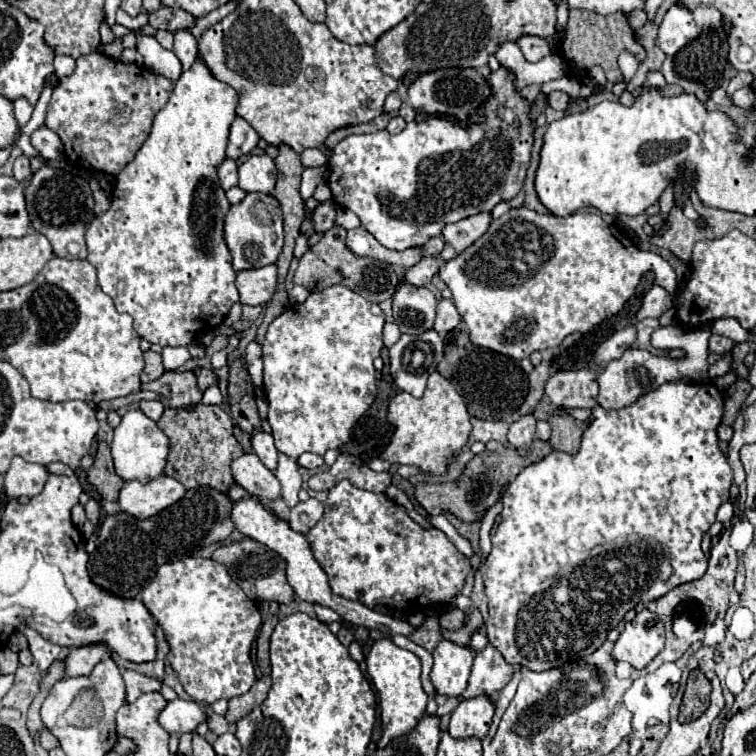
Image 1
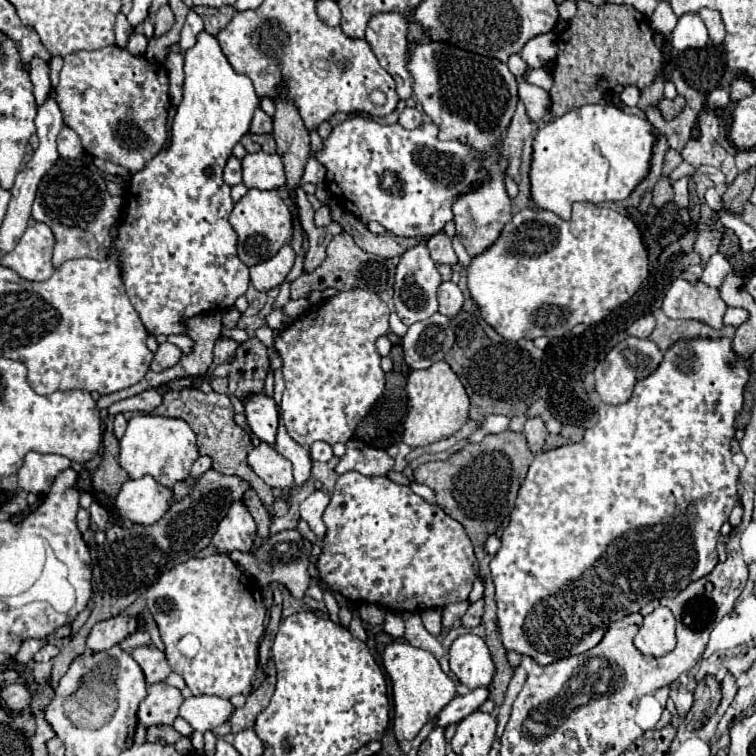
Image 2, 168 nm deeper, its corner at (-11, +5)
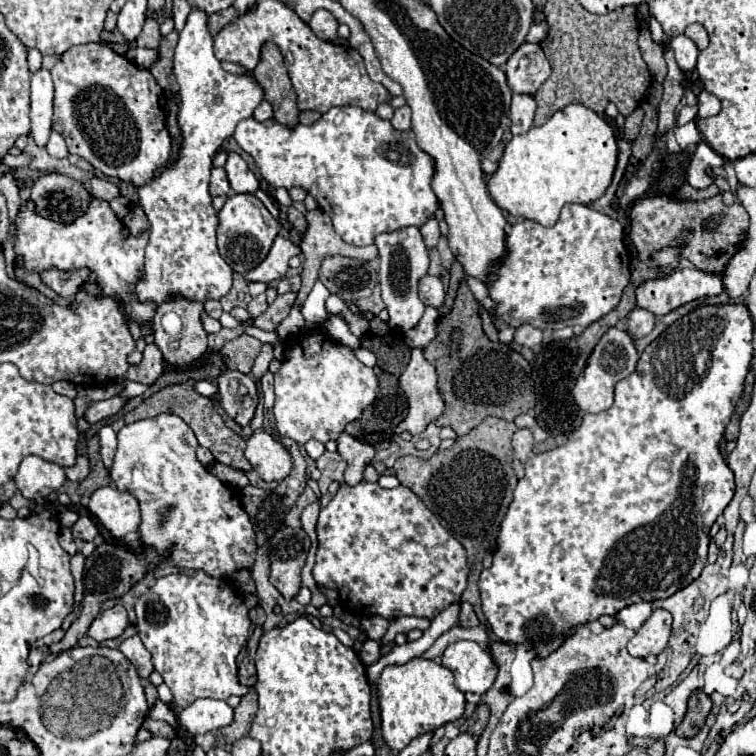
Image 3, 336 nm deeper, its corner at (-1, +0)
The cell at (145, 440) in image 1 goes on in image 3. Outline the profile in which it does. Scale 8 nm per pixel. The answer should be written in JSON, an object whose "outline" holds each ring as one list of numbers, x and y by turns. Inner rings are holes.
{"outline":[[165,413,165,415,157,415,157,417,153,417,153,419,141,419,141,421,135,421,135,423,131,423,131,425,125,425,119,433,117,433,117,437,119,437,119,445,117,445,117,451,115,451,115,459,113,459,113,467,111,467,111,477,113,477,113,483,115,483,115,487,119,489,119,491,129,491,131,495,135,495,137,499,139,499,139,505,141,505,141,527,139,527,139,531,141,531,141,541,145,543,145,545,151,545,151,547,155,547,159,553,165,553,165,551,169,551,169,549,173,549,171,551,171,561,177,565,177,567,185,567,185,569,195,569,195,571,205,571,205,573,209,573,209,575,213,575,213,577,229,577,233,571,237,571,237,569,241,569,241,567,247,567,247,569,251,569,253,567,253,559,255,559,255,531,253,531,253,525,251,525,251,521,249,521,249,515,245,513,245,509,241,507,241,497,239,497,239,493,233,489,229,489,227,485,223,485,217,477,213,477,199,461,197,461,197,457,195,457,195,449,199,447,199,443,197,443,197,439,195,439,195,433,191,431,191,427,181,419,181,417,177,417,177,415,171,415,171,413]]}

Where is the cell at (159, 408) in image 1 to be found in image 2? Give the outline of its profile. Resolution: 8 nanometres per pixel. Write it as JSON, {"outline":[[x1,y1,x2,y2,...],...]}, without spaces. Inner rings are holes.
{"outline":[[145,390,141,394,131,396,131,398,113,402,107,408,107,412,111,416,123,414,123,412,151,412,151,410,155,410,155,406,159,406,159,402,161,402,161,394,157,390]]}

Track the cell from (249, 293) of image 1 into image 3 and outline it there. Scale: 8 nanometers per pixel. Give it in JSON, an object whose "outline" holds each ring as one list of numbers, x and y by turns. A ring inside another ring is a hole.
{"outline":[[277,237,273,241,273,247,269,251,269,255,265,257,265,261,261,265,257,265,253,271,249,271,245,275,245,279,251,281,263,281,263,283,271,283,277,281,281,277,285,277,287,269,289,269,289,259,293,255,299,255,299,247,295,247,289,239]]}

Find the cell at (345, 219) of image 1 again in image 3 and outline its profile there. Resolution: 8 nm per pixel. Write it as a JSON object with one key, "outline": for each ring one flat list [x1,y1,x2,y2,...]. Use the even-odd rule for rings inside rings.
{"outline":[[405,227,393,233,381,233,375,239,375,245,379,249,381,269,379,269,379,285,381,285,381,297,389,311,389,325,399,331,407,331,415,327,425,311,425,305,421,303,417,295,419,279,427,275,429,269,429,253,425,249,425,243,421,239,421,233,417,227]]}

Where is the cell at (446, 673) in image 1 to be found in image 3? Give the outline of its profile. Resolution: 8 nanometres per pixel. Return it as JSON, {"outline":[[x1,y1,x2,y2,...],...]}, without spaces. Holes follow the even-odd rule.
{"outline":[[473,641,451,643,441,657,441,665,455,675,455,685,463,693,483,695,497,677,497,665,491,655]]}

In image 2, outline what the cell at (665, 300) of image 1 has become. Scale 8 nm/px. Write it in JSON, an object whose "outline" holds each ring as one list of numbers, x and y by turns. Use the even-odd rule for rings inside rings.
{"outline":[[677,278,663,298,663,312,669,318,695,318,717,330,723,326,725,310,719,288,707,286,701,278,697,282]]}

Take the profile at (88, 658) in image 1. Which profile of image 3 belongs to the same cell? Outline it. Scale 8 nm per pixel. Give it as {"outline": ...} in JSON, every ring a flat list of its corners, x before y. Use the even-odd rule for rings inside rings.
{"outline":[[115,605,113,609,107,609,103,611,89,627,87,635,99,643,107,641,107,639,115,639,119,637,125,629,129,627,129,621,127,621,127,613,123,607]]}

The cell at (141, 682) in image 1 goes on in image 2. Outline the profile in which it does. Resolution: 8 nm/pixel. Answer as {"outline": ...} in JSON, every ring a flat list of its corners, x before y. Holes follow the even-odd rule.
{"outline":[[155,646,133,648,131,656,141,666,141,670,143,670,143,674,145,674,145,678,147,678,149,684,163,682,171,674,171,668,167,664,165,654,159,648,155,648]]}

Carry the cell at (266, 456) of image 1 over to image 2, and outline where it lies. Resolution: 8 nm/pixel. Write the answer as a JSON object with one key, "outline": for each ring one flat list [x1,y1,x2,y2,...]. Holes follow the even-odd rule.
{"outline":[[265,392,259,394,251,394,243,400,245,406,245,416,249,422,251,432,267,442,267,444,275,444,275,434,277,434,277,406,275,400,271,396,267,396]]}

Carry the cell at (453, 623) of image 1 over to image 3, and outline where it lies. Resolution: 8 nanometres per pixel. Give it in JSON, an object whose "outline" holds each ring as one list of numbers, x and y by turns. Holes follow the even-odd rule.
{"outline":[[461,603,461,615,459,615,459,625,461,627,475,627,479,625,479,619,469,603]]}

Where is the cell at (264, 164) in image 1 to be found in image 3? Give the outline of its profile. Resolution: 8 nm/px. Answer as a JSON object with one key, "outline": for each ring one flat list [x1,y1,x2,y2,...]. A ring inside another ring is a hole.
{"outline":[[229,153,229,159,225,163,225,171,229,177,231,189,235,193,255,193,257,189,261,189,259,177,247,167,247,163,237,153]]}

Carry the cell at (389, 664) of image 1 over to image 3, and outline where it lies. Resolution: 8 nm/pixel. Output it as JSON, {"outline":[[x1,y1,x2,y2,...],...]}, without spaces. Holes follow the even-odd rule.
{"outline":[[415,657,405,665,387,665,377,679,377,695,381,705,381,733,393,751,401,751,425,731,457,721,465,711,465,697,455,687,453,673,423,657]]}

